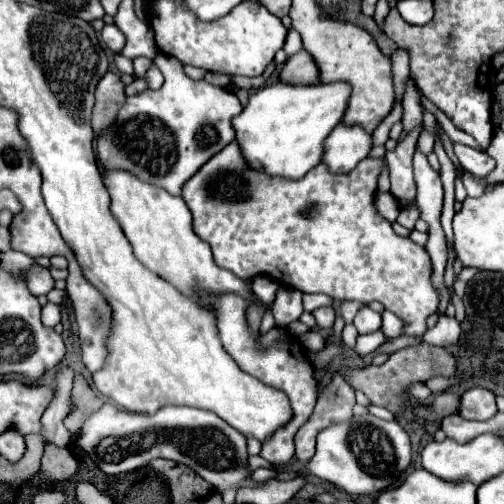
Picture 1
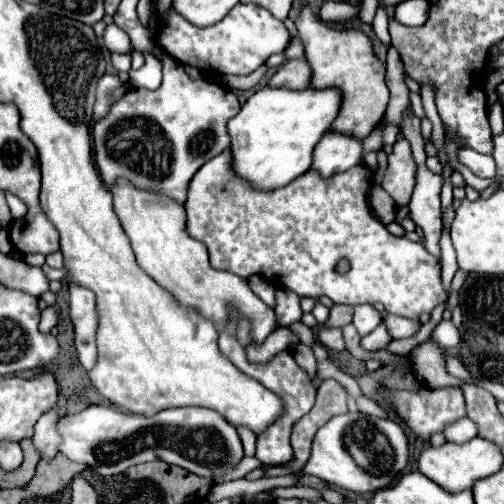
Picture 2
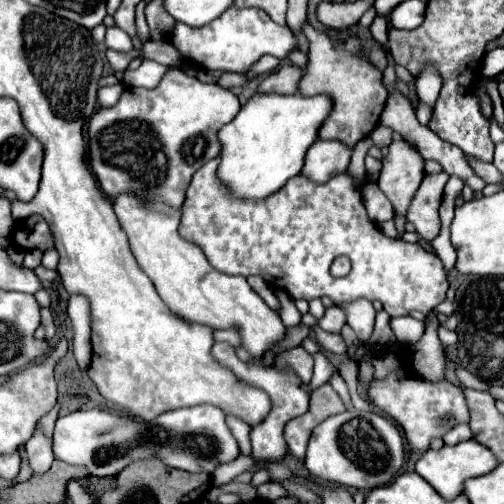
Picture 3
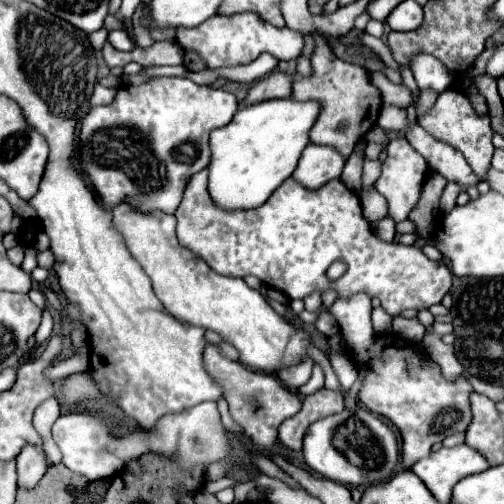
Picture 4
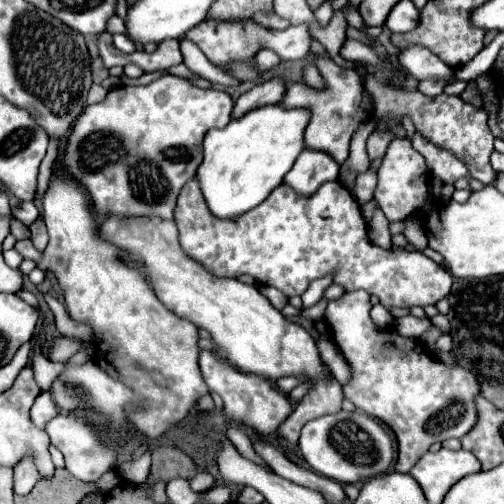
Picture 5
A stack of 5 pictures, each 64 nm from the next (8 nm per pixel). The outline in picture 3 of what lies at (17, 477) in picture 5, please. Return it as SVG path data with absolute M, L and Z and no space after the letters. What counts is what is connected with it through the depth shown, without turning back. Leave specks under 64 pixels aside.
M36 428L36 434L32 436L32 440L28 440L28 444L26 444L26 458L28 458L30 470L34 476L44 474L54 460L52 444L38 428Z

